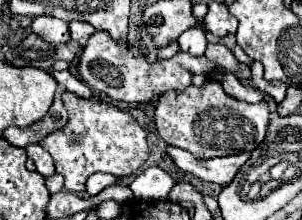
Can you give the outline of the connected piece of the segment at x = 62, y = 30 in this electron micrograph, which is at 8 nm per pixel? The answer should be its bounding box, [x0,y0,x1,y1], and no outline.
[33,16,71,44]

